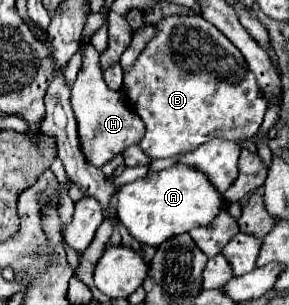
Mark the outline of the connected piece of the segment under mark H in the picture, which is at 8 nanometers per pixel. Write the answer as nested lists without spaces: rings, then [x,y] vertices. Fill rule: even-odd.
[[[90,43],[84,45],[82,71],[78,73],[78,79],[72,85],[72,109],[78,121],[78,139],[80,139],[82,153],[86,161],[92,163],[94,167],[102,167],[112,157],[122,153],[126,147],[136,145],[144,135],[142,119],[124,101],[120,101],[118,91],[106,87],[102,79],[100,55]]]

